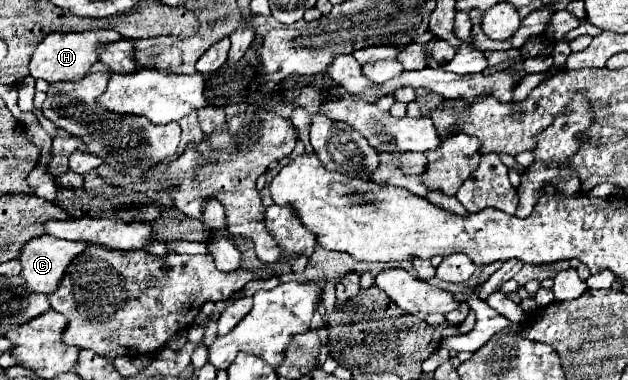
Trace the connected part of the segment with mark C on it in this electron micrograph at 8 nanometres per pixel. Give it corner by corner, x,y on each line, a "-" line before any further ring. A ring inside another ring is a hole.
38,236
28,240
22,246
20,252
20,278
24,280
24,290
32,290
32,294
48,294
52,290
56,290
56,286
60,284
66,266
72,262
74,256
78,256
82,250
86,248
84,242
70,242
70,240
60,240
60,238
50,238
50,236

